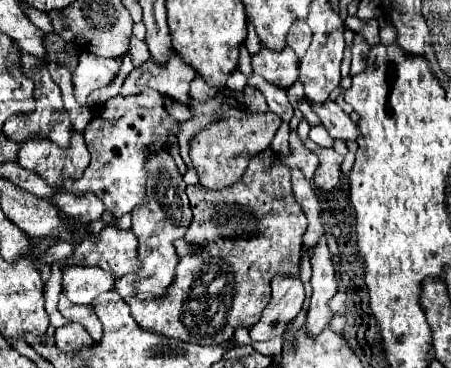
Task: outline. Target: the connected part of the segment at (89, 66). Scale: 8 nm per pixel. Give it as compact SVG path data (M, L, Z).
M81 53L79 65L73 73L73 87L75 87L77 103L85 105L89 91L109 85L119 75L121 61L123 59L105 59L93 53Z

